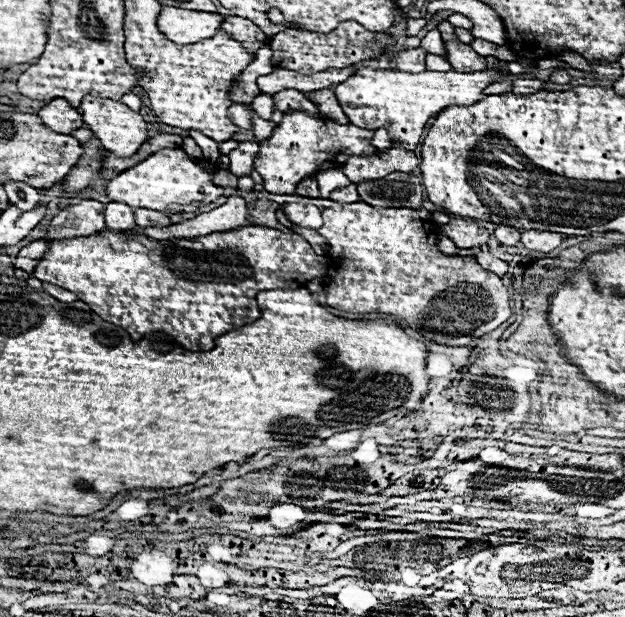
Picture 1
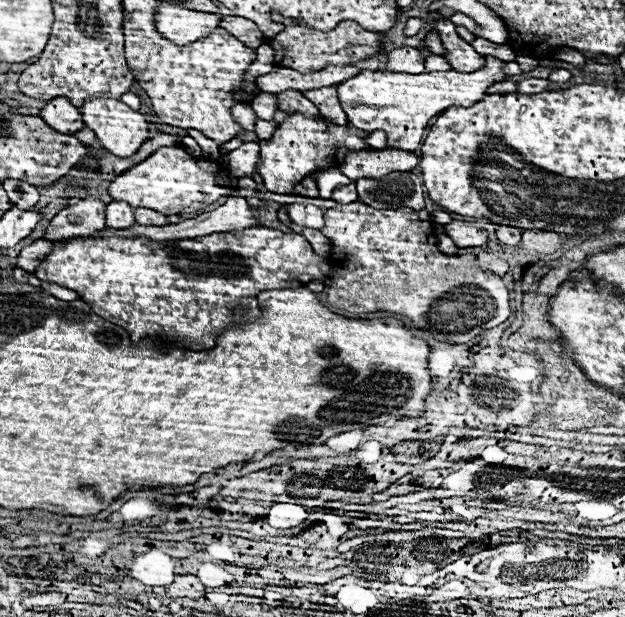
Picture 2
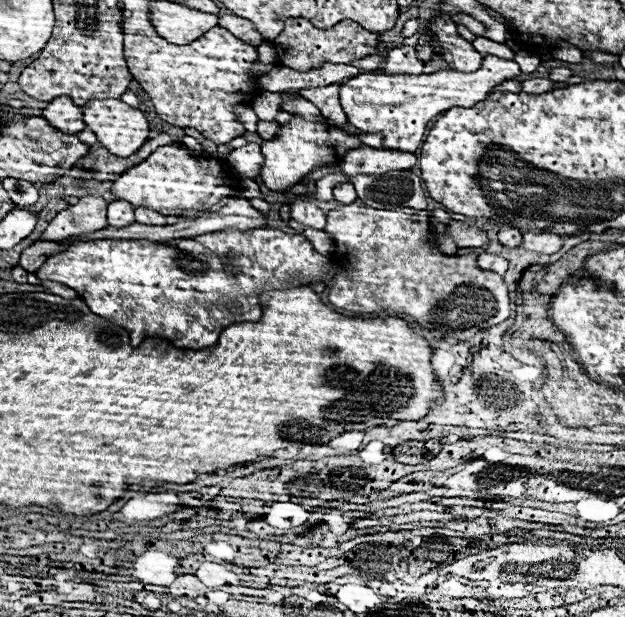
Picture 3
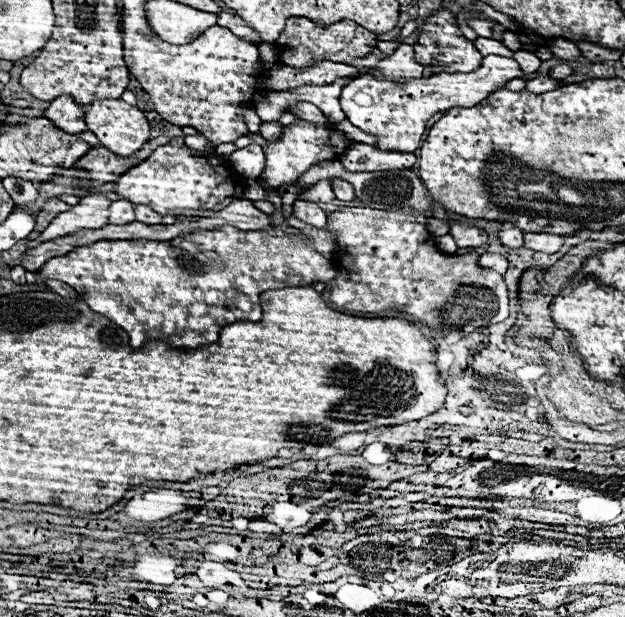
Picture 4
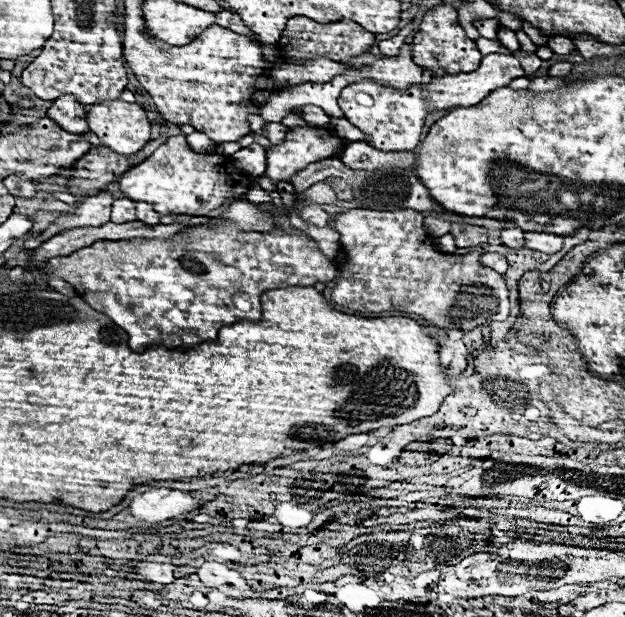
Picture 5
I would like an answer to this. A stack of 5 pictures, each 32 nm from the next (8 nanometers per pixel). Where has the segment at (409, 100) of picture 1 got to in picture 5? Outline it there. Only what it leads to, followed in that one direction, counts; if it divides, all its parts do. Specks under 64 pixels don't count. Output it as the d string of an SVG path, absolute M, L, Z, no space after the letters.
M488 54L482 58L480 68L474 72L466 74L456 74L456 76L444 76L444 78L434 78L432 82L426 84L414 84L406 92L398 92L386 86L380 86L372 80L362 80L352 86L346 86L340 92L338 106L344 112L344 118L350 120L358 130L374 138L374 148L378 150L414 150L416 144L420 142L422 126L426 116L432 110L444 110L444 108L458 108L458 106L472 106L482 102L492 90L508 86L514 78L524 76L524 70L518 62L516 56L512 54Z

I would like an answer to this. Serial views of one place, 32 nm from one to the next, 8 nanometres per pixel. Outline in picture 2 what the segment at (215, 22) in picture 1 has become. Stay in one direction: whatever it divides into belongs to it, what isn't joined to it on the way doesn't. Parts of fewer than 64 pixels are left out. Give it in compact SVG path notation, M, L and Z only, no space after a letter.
M158 2L154 24L156 30L174 44L190 44L204 34L210 34L220 22L220 14L208 14L198 10L188 10L184 6L174 6L170 2Z

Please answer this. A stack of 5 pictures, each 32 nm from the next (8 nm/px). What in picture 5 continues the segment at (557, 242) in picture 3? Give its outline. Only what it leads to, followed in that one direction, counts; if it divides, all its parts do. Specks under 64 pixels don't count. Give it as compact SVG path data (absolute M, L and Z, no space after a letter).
M526 232L526 248L538 250L544 254L554 254L562 248L564 236L548 234L548 232Z

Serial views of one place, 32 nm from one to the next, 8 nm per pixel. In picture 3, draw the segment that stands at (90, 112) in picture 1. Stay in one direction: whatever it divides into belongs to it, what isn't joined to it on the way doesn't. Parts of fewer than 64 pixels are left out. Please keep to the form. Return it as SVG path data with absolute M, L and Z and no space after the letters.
M96 100L84 106L84 122L98 136L98 142L116 156L132 156L148 140L150 128L144 114L122 100Z

